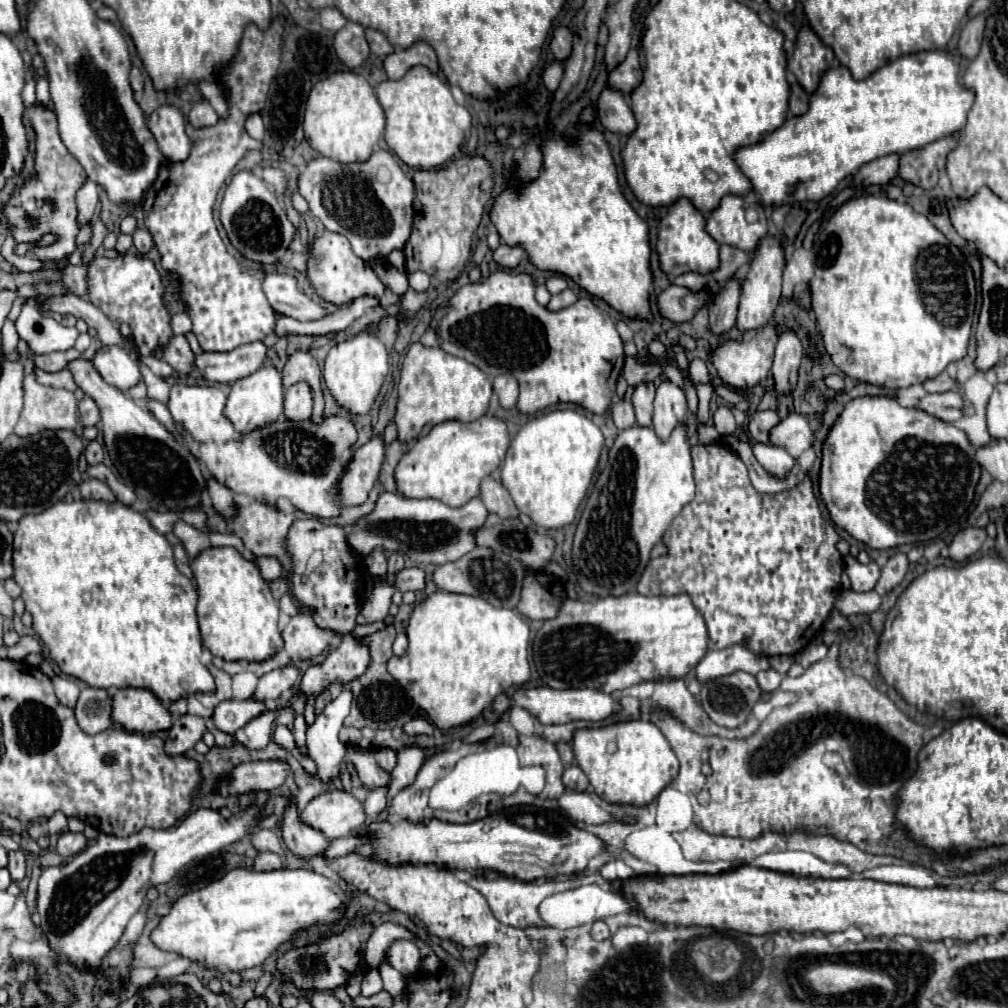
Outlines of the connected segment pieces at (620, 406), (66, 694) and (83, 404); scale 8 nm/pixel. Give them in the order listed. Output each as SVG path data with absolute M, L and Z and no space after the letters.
M630 393L624 399L620 399L618 403L612 405L612 419L614 419L614 425L618 429L628 429L628 427L636 425L636 417L634 417L634 407L632 407L632 401L630 401Z
M55 675L51 680L54 683L54 691L56 691L58 701L66 707L74 707L78 701L78 695L80 695L80 689L78 689L75 679L67 675Z
M84 395L84 397L80 399L80 403L78 403L78 413L80 413L80 423L82 423L84 427L90 427L90 425L98 425L98 423L100 423L100 411L98 411L94 399L88 397L88 395Z

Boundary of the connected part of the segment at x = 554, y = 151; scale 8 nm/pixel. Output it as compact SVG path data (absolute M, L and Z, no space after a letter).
M584 133L576 143L568 143L566 139L546 141L544 171L540 177L520 187L520 195L514 187L506 187L504 193L496 199L490 211L490 219L506 245L520 245L526 249L536 269L568 275L578 287L604 299L612 309L630 319L652 319L650 293L654 289L654 279L650 271L652 249L648 225L642 217L638 217L620 191L618 171L604 133Z

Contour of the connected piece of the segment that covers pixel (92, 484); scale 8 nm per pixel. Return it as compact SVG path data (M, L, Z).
M88 479L80 485L80 493L82 499L96 499L96 501L104 501L104 503L114 503L116 495L98 479Z

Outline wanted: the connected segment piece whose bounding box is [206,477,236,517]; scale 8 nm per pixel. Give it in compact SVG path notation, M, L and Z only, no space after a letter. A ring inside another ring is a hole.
M214 477L208 479L208 487L206 487L208 495L210 495L210 501L214 505L216 511L220 511L224 517L232 517L236 513L234 509L234 499L232 499L232 493L228 487L224 487L222 483L218 483Z

